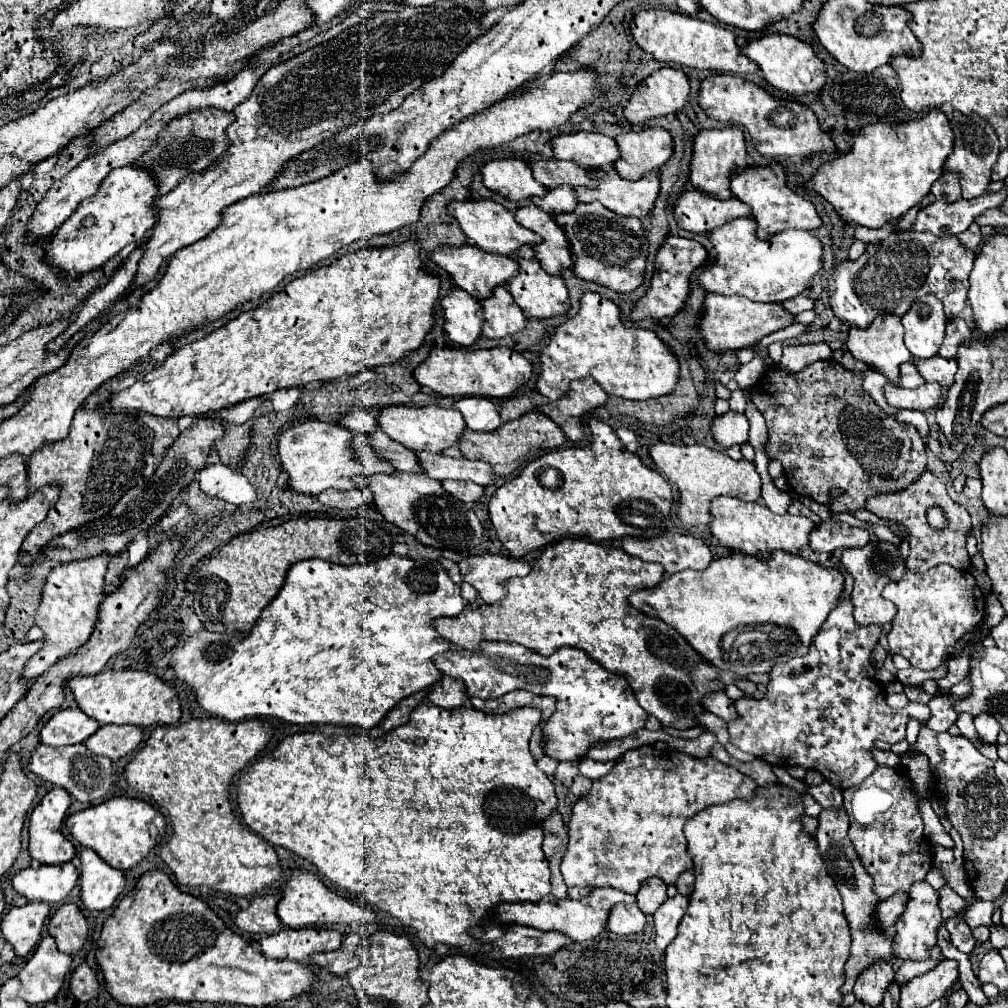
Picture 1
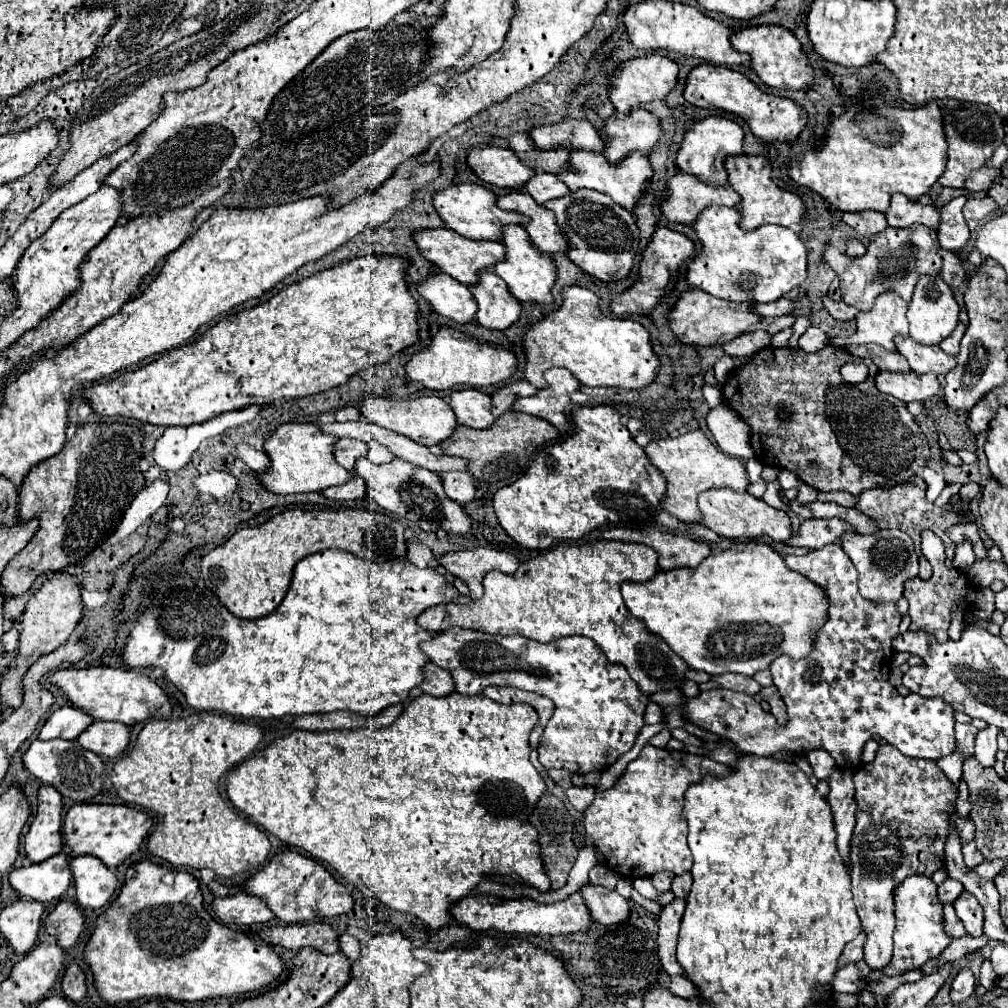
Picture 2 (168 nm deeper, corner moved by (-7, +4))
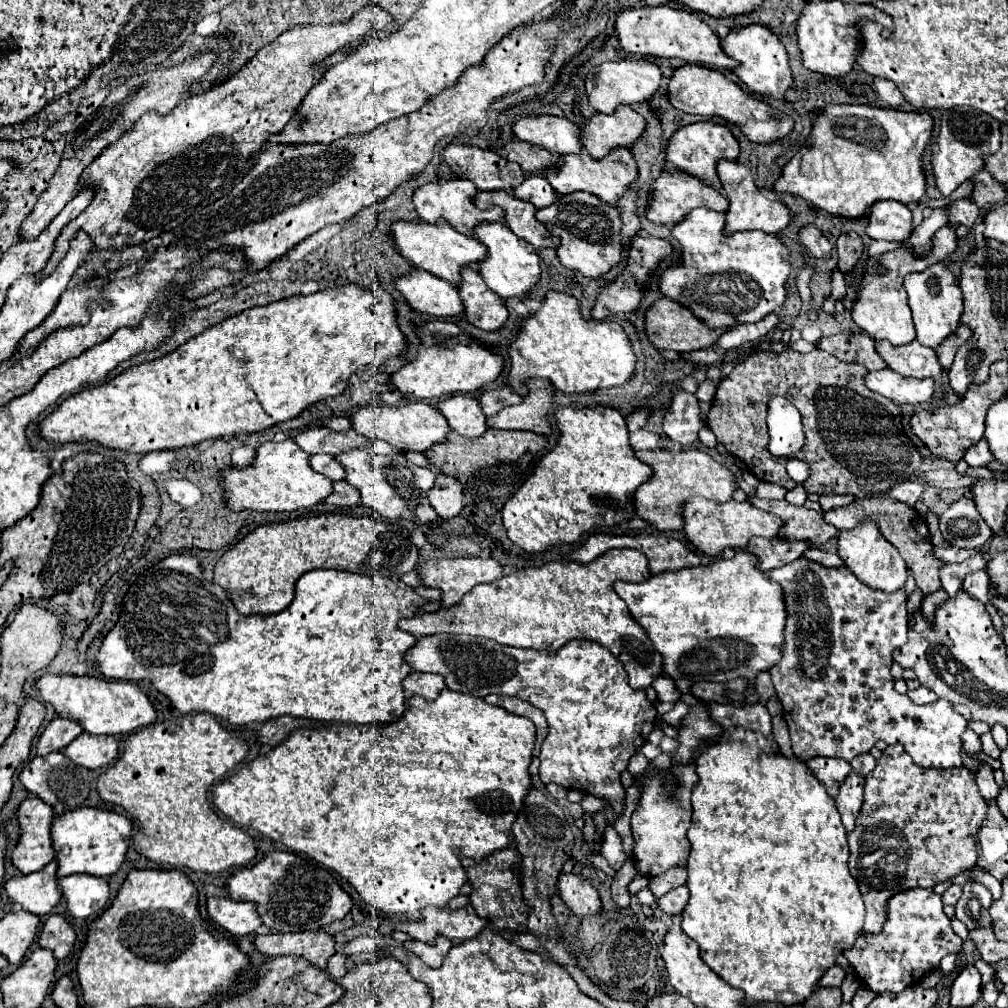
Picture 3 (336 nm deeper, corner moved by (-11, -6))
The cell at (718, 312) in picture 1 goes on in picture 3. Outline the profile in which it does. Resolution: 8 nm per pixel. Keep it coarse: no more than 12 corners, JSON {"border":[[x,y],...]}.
{"border":[[671,298],[647,312],[661,350],[693,352],[717,344],[727,328],[709,328]]}

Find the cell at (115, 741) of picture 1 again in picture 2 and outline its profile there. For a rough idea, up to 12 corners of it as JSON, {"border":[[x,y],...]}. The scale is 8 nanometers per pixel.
{"border":[[93,722],[77,742],[101,758],[129,746],[121,722]]}

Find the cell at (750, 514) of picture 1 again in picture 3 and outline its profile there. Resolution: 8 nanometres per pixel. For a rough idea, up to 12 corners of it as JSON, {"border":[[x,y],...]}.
{"border":[[689,498],[685,534],[717,556],[777,538],[781,518],[751,502]]}

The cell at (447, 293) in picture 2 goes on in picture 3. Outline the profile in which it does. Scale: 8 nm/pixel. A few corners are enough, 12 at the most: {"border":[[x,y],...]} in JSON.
{"border":[[425,270],[397,278],[395,288],[417,312],[459,318],[457,286]]}

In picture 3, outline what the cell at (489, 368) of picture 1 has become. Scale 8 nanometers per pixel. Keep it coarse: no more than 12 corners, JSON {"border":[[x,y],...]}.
{"border":[[451,322],[421,328],[417,358],[391,376],[417,400],[493,384],[503,358]]}

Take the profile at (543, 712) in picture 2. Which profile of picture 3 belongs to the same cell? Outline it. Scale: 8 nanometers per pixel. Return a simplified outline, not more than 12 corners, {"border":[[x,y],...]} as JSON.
{"border":[[489,694],[489,704],[525,716],[537,726],[533,756],[549,732],[545,714],[527,700]]}

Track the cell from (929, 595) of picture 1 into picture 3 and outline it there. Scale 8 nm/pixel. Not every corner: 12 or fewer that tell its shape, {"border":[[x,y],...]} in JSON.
{"border":[[943,588],[921,600],[921,616],[933,620],[935,610],[949,600]]}

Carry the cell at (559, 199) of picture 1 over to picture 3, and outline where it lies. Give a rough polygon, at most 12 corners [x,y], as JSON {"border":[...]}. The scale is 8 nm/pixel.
{"border":[[529,174],[515,188],[519,200],[551,206],[559,194],[545,176]]}

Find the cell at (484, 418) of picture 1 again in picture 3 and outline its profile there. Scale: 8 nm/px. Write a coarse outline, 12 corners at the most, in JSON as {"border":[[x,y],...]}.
{"border":[[477,398],[439,402],[449,426],[465,438],[487,430]]}

